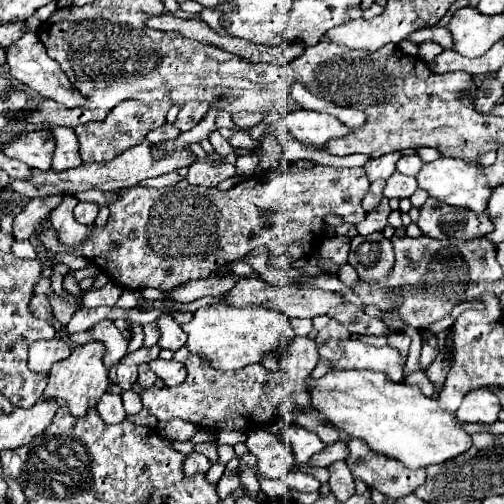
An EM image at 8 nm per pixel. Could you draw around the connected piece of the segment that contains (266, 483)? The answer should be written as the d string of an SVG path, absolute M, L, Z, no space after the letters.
M254 466L254 474L258 476L258 482L260 482L262 492L266 492L266 496L270 496L270 498L278 498L278 496L282 496L288 490L288 486L282 482L282 478L276 478L276 480L264 478L264 476L258 474L258 468L256 466Z

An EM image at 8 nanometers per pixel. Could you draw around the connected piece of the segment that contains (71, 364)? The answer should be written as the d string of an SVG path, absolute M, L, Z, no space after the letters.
M90 342L90 344L78 346L70 354L70 358L56 362L48 374L48 386L44 390L44 398L58 400L58 402L64 400L70 406L72 416L76 416L76 418L84 416L88 412L88 408L96 406L100 396L104 392L108 392L108 388L110 388L110 378L108 378L108 370L106 370L104 362L102 362L102 354L104 354L104 346L100 342Z

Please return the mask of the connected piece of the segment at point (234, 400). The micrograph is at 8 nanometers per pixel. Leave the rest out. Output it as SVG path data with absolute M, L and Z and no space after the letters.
M186 346L174 354L174 360L186 364L188 376L184 384L174 388L142 388L138 382L132 384L132 390L142 398L144 408L158 420L172 420L182 418L192 422L198 428L210 430L242 430L242 432L256 432L266 430L278 418L278 408L284 402L284 394L280 394L280 384L284 382L284 372L268 372L262 364L246 366L238 372L224 372L216 370L206 362L202 356L192 354Z

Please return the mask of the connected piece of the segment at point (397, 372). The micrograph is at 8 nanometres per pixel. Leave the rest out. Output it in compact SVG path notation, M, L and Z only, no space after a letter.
M346 340L344 346L344 358L338 362L330 362L330 368L342 368L342 370L378 370L388 374L394 382L400 382L404 378L404 362L406 358L392 346L370 346L360 340Z

